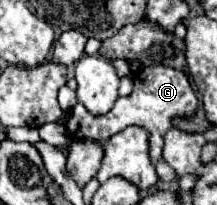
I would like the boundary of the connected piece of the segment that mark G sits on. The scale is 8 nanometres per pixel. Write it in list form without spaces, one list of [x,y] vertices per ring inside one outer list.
[[[147,66],[141,68],[135,76],[133,76],[135,88],[129,96],[125,98],[117,98],[115,106],[107,112],[107,114],[99,114],[93,116],[83,104],[75,104],[71,114],[69,114],[69,122],[67,122],[67,130],[73,138],[93,138],[93,140],[101,140],[105,142],[109,136],[125,130],[127,126],[143,126],[151,132],[151,160],[157,168],[159,180],[163,182],[171,182],[177,178],[175,170],[163,160],[163,140],[165,140],[165,132],[169,128],[173,128],[173,118],[183,118],[183,120],[191,120],[197,114],[197,96],[189,84],[189,78],[171,68],[171,66]]]

